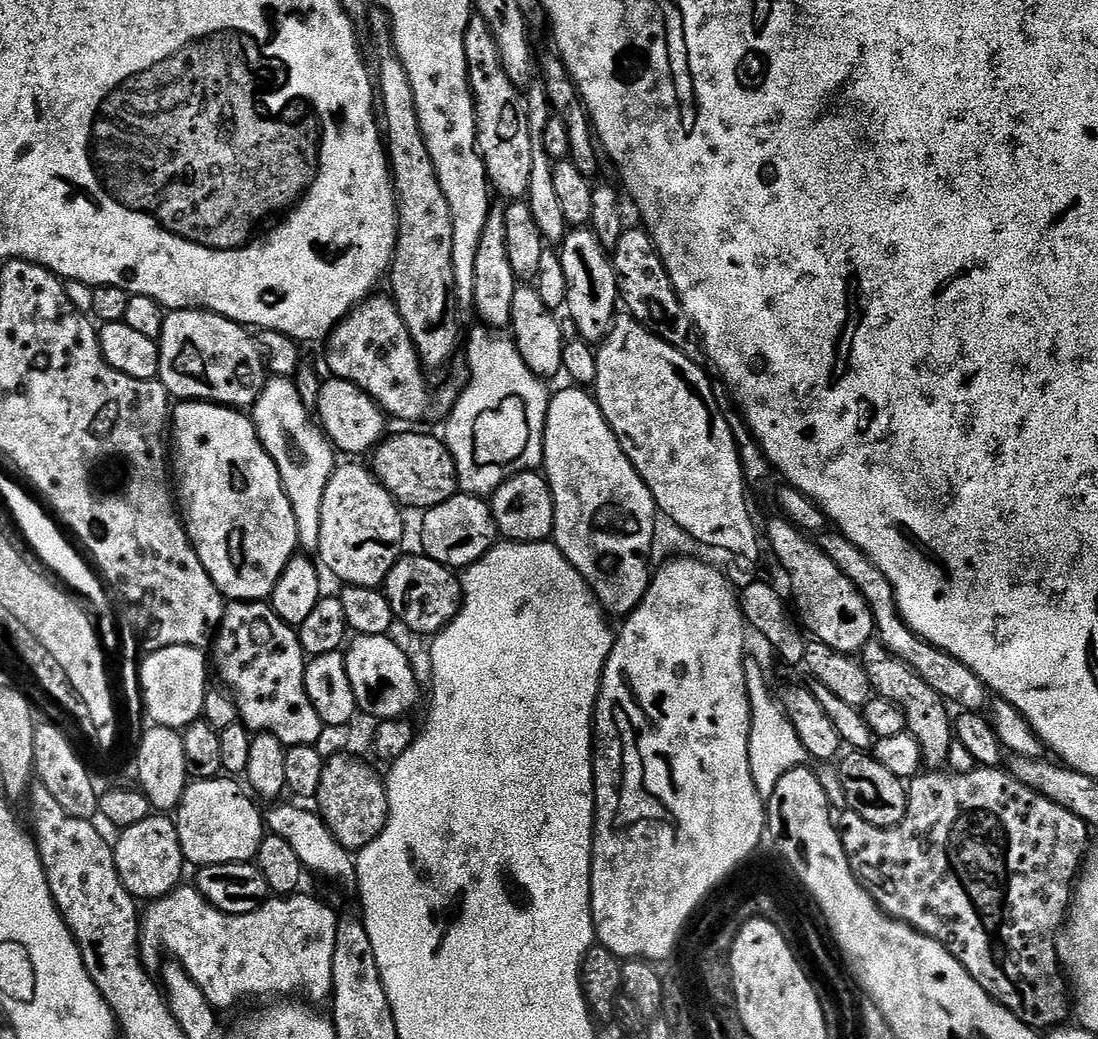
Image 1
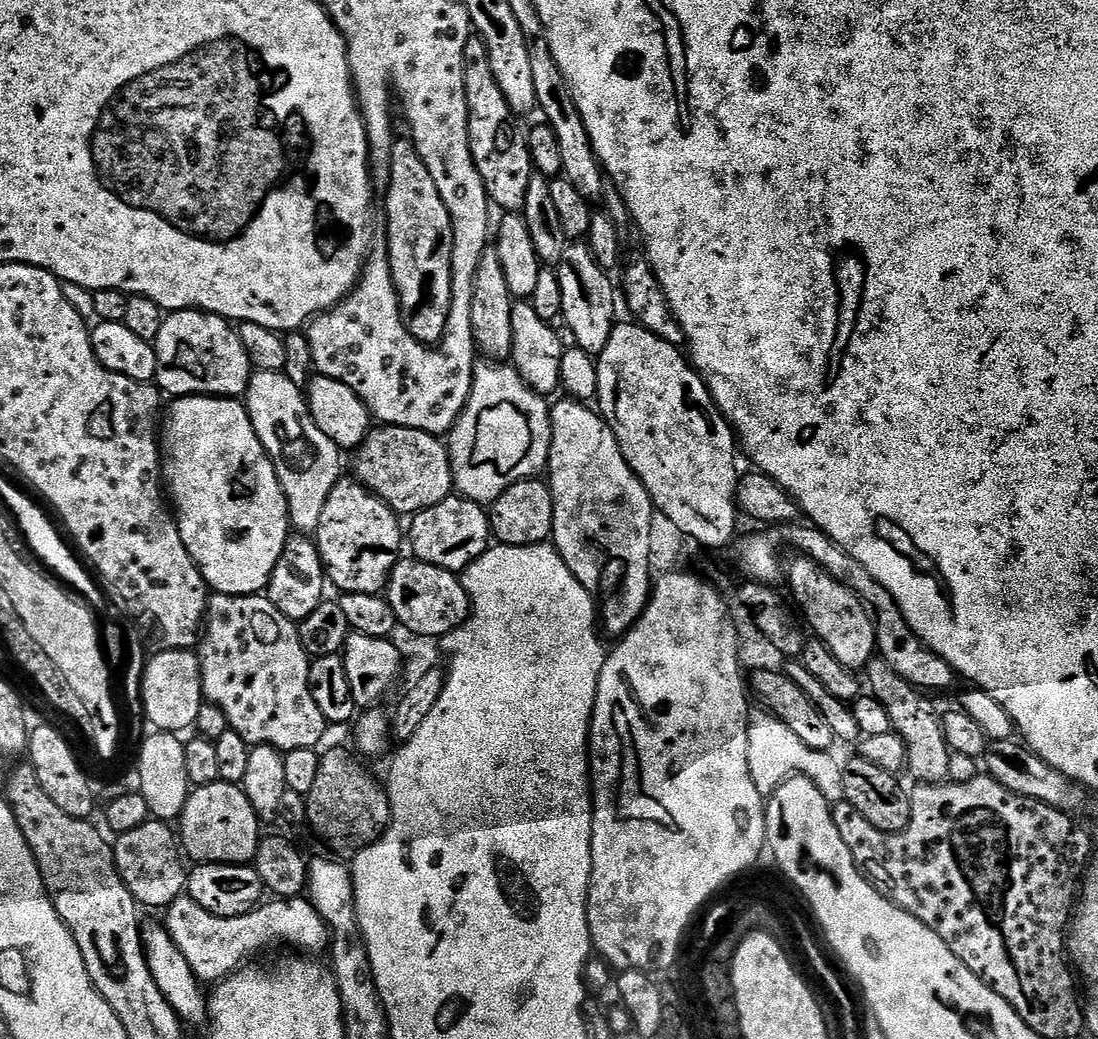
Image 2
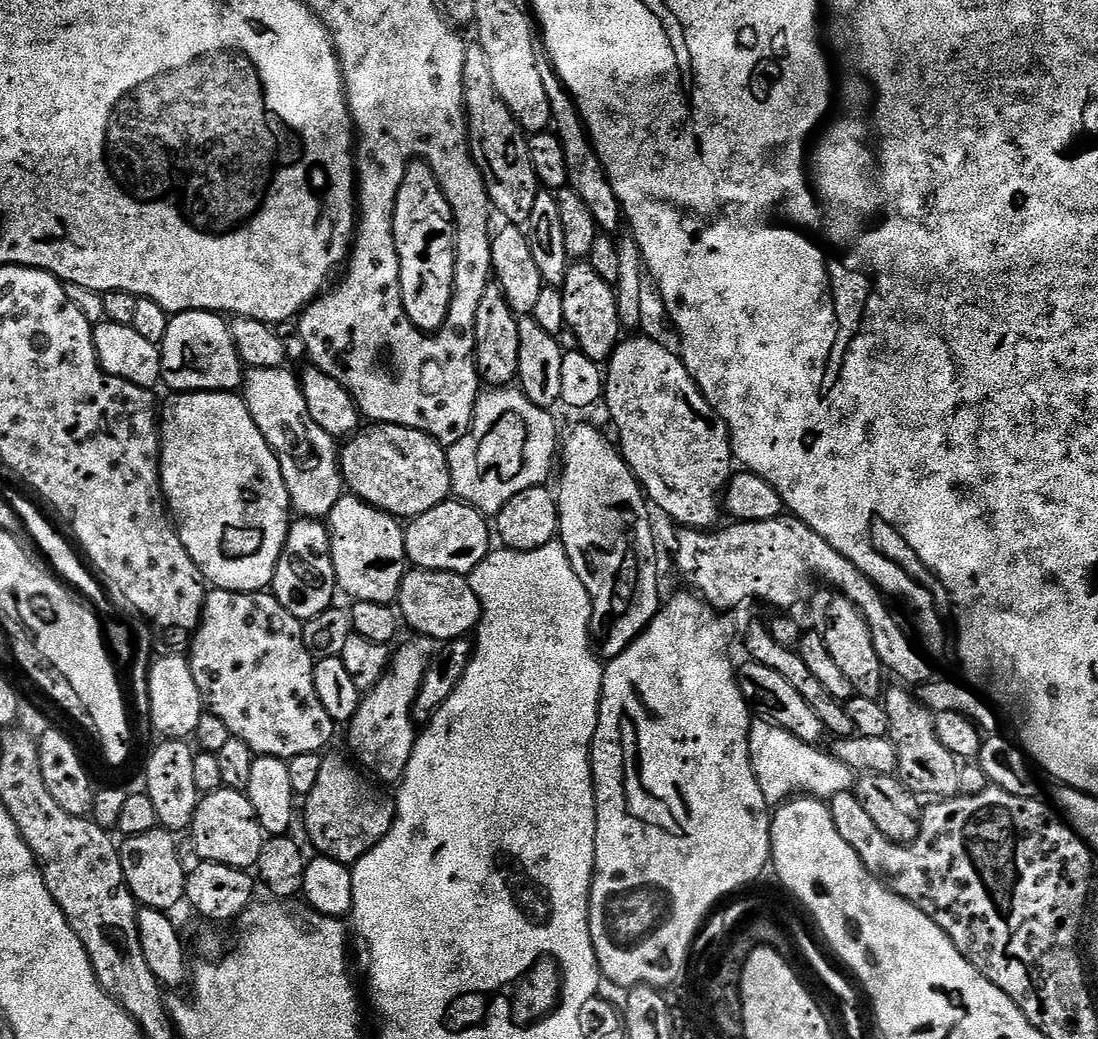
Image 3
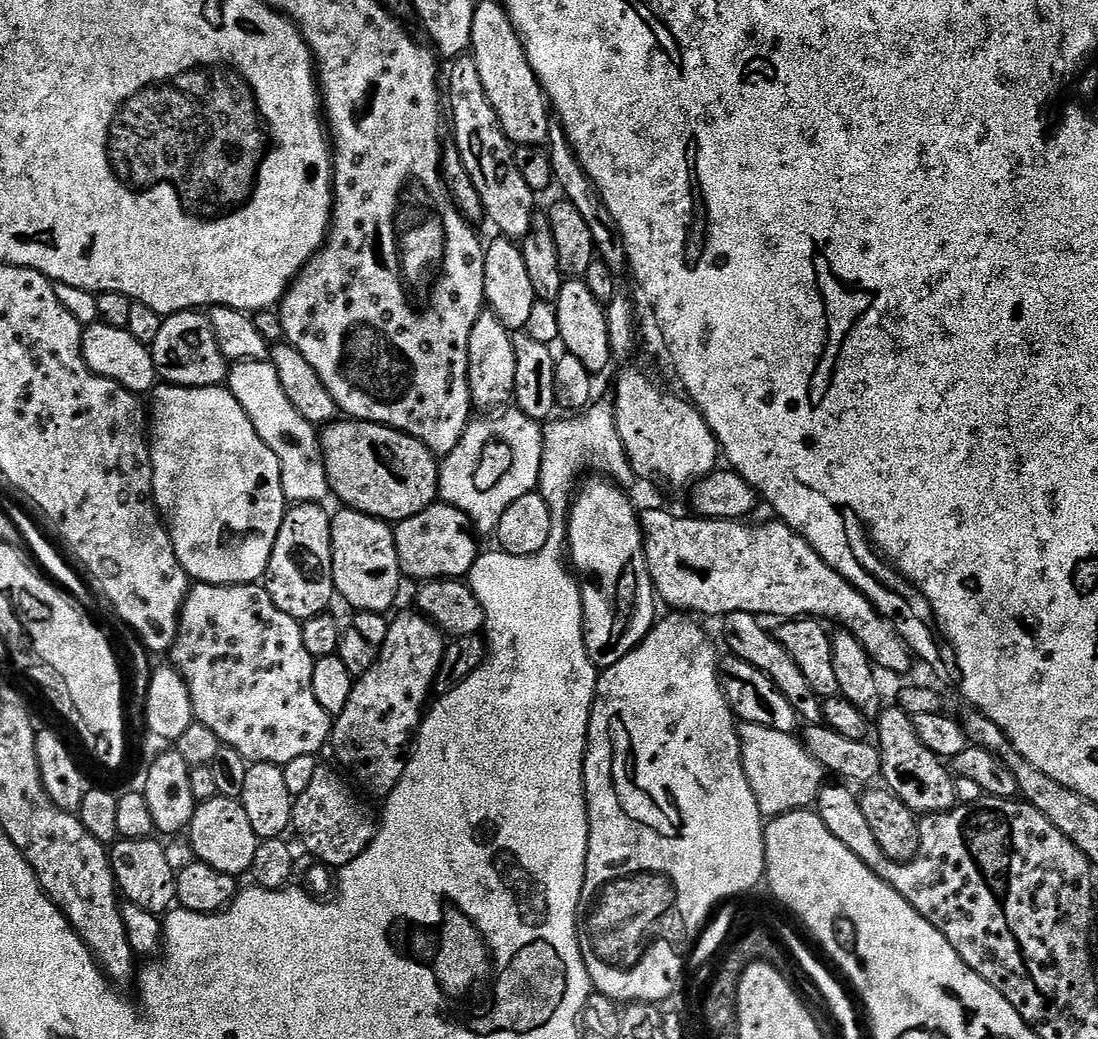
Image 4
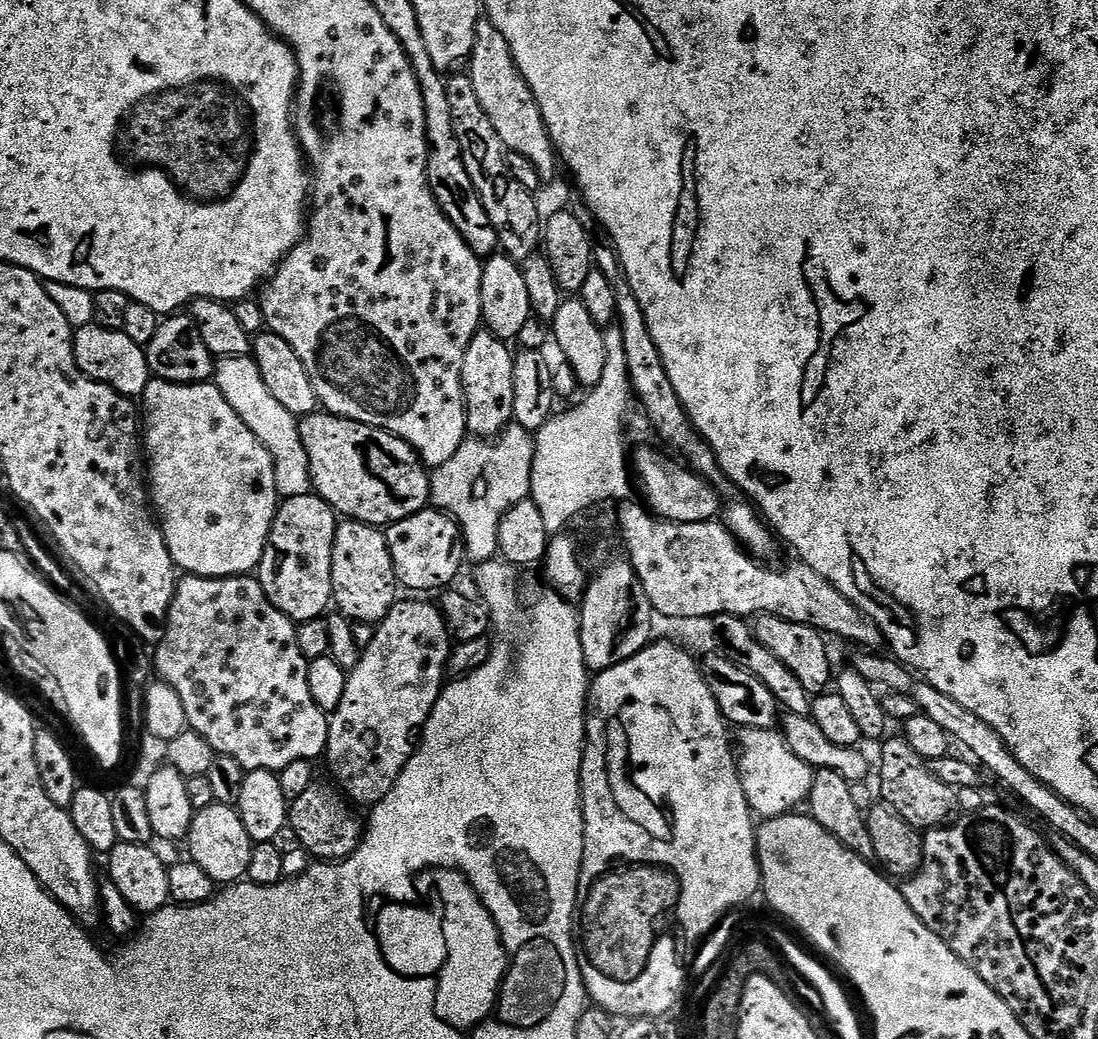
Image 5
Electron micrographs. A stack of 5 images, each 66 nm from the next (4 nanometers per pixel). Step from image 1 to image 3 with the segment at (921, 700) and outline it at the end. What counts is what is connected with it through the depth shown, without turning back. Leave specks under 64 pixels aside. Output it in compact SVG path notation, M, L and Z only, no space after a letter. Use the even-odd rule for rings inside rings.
M894 684L894 687L890 689L888 687L885 689L882 696L882 705L886 735L896 750L895 775L898 777L901 785L907 788L916 798L922 798L922 796L932 796L928 798L947 798L957 795L958 787L955 770L958 760L957 757L950 754L950 750L946 750L946 746L942 746L938 742L932 726L933 713L929 712L927 708L923 708L911 691L898 684Z

